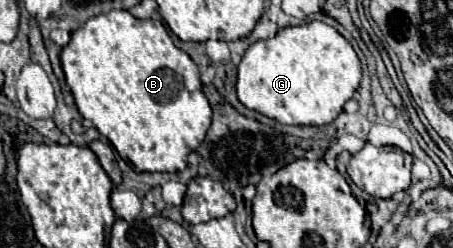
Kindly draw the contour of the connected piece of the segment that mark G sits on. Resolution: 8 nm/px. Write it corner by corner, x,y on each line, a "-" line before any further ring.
313,20
291,28
281,28
273,38
251,44
237,66
237,96
241,104
257,110
281,124
293,126
325,126
331,124
343,110
345,102
353,98
361,82
361,62
353,46
331,26

